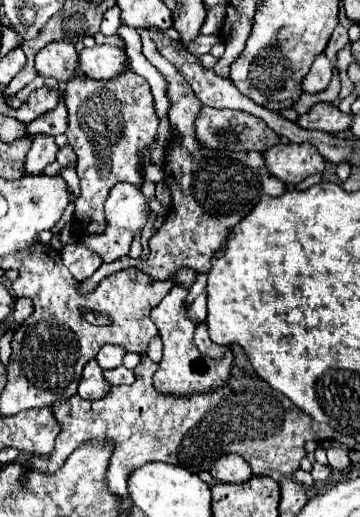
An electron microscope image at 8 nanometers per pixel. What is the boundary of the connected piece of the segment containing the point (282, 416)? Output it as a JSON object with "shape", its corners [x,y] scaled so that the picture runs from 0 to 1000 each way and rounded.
{"shape":[[[642,667],[642,679],[647,714],[636,737],[581,760],[442,760],[425,749],[436,702],[425,702],[408,687],[392,687],[392,702],[369,714],[381,725],[369,745],[308,749],[308,756],[269,776],[236,776],[208,764],[153,779],[147,803],[169,818],[153,872],[125,884],[97,884],[81,903],[153,911],[219,861],[247,849],[297,849],[319,861],[297,911],[303,946],[331,961],[353,961],[358,919],[369,907],[419,892],[503,899],[531,915],[558,915],[581,911],[603,884],[625,876],[664,876],[697,899],[703,919],[781,915],[803,923],[831,907],[847,880],[842,861],[853,853],[947,853],[947,841],[925,838],[914,822],[869,814],[786,760],[753,752],[753,745],[703,718],[692,691],[664,667]]]}

